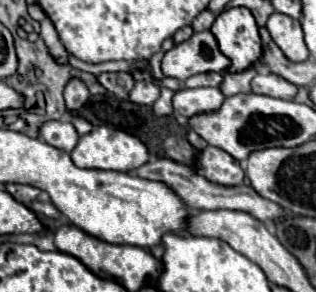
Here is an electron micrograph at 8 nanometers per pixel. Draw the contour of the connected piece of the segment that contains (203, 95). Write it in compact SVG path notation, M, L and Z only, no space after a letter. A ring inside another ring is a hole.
M198 87L198 89L180 89L174 93L172 105L174 111L190 117L202 111L216 111L224 101L224 95L218 87Z

